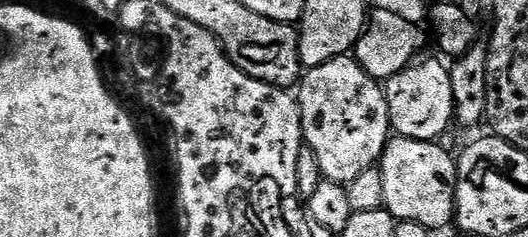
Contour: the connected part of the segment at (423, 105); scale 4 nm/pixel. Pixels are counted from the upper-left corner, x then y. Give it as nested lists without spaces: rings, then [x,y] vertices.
[[[441,58],[417,61],[385,80],[390,126],[395,136],[419,139],[425,143],[441,140],[442,134],[454,123],[454,98],[449,66]]]

